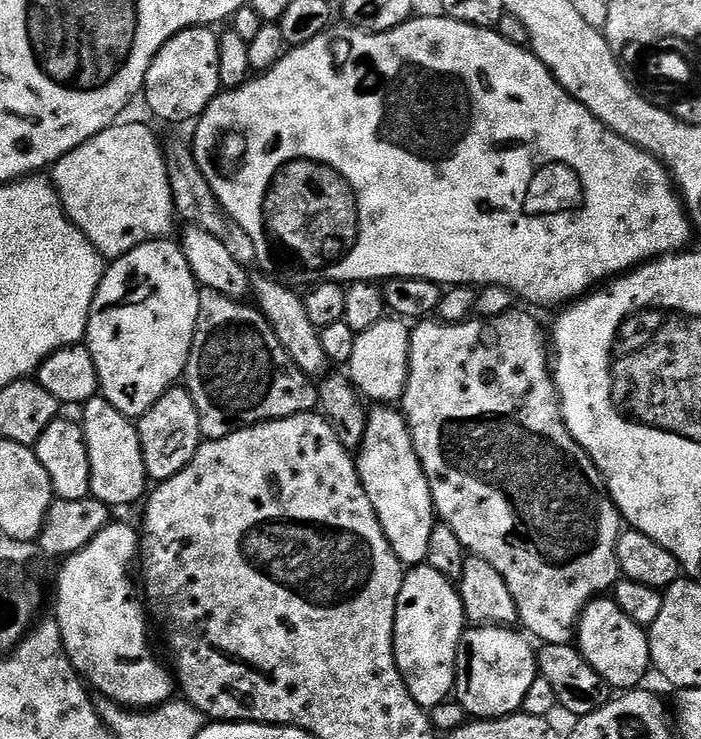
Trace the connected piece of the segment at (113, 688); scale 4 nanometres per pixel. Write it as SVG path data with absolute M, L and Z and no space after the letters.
M110 522L87 546L67 557L56 580L56 613L54 619L62 634L62 642L74 670L89 689L100 690L99 695L112 700L121 708L147 710L173 699L174 676L152 657L148 649L148 616L143 599L136 597L138 584L132 581L132 567L138 564L138 549L142 536L128 524Z

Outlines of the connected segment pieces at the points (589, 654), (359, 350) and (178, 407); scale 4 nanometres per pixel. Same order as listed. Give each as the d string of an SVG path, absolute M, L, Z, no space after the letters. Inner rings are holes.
M597 598L588 601L588 605L580 615L574 636L586 662L590 662L590 666L594 666L594 670L598 670L601 678L613 689L632 690L643 685L640 683L643 682L644 675L650 672L652 662L648 634L633 620L626 618L626 614L622 614L615 600Z
M385 318L359 333L354 342L354 354L350 354L346 365L347 375L365 401L388 406L404 395L408 381L408 355L410 354L409 325L399 318Z
M173 386L164 392L162 398L158 398L158 402L154 402L154 406L150 406L150 410L139 417L138 427L142 458L146 462L148 479L152 482L174 478L174 474L192 461L202 443L198 410L194 406L194 398L184 386Z

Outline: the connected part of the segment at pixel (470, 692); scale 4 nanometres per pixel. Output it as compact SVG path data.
M472 626L458 642L454 700L469 717L496 720L521 711L523 699L538 675L537 649L523 631L516 630L512 626Z

